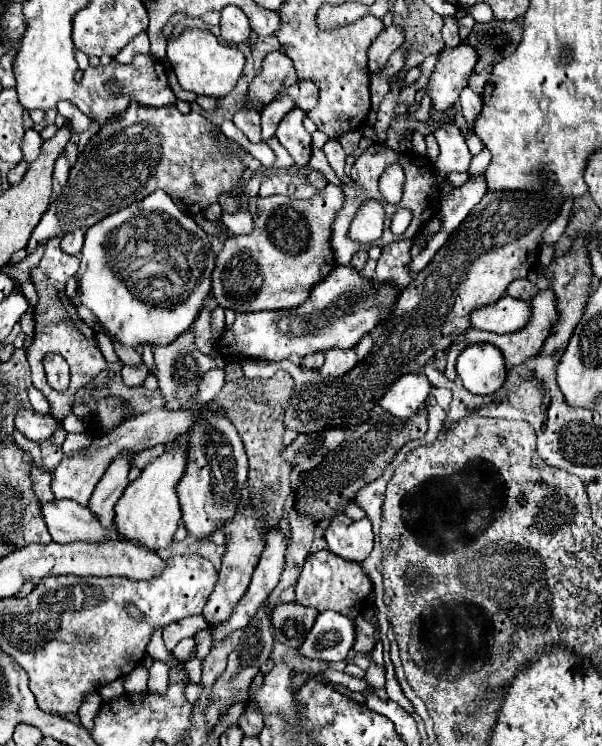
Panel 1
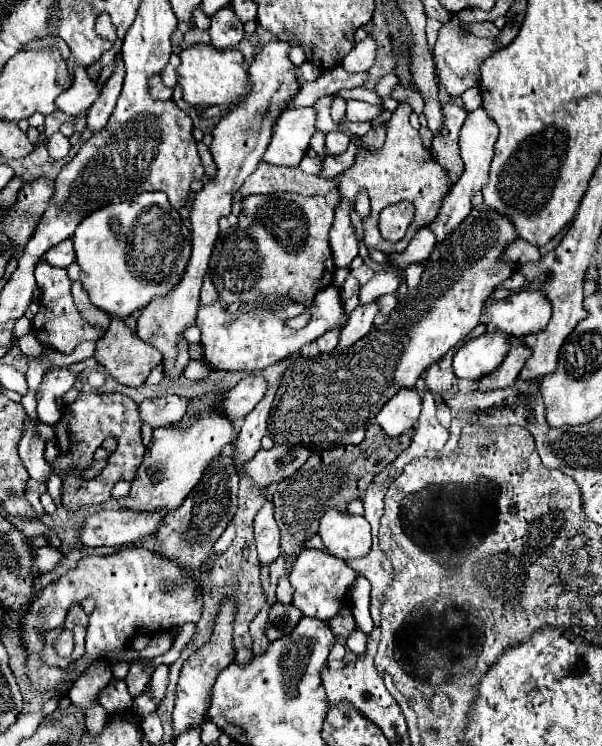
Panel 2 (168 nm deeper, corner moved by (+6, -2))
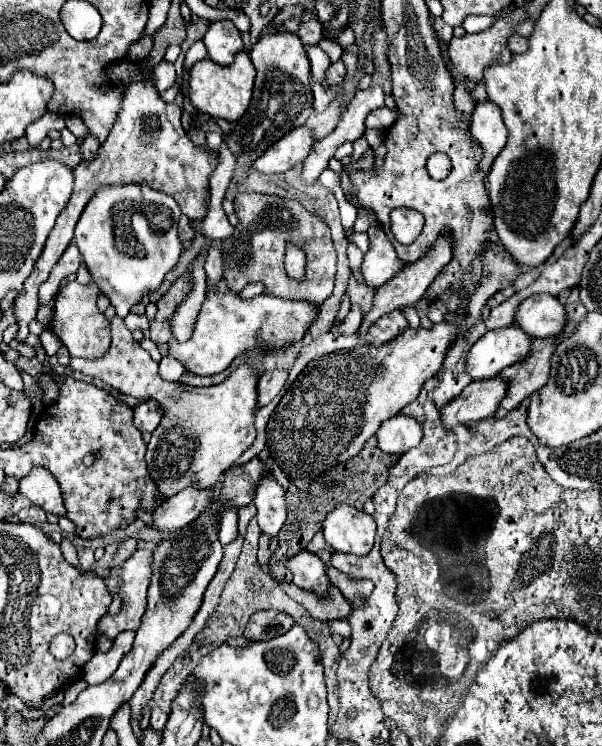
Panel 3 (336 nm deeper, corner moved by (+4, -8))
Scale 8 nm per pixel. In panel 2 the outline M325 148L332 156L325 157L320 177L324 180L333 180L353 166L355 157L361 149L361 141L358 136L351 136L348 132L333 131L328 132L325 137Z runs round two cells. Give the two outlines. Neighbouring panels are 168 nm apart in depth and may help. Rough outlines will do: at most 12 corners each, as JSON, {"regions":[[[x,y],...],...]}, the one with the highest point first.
{"regions":[[[328,132],[326,152],[338,156],[350,143],[348,132]],[[351,136],[347,150],[326,156],[320,177],[333,180],[353,166],[361,149],[358,136]]]}

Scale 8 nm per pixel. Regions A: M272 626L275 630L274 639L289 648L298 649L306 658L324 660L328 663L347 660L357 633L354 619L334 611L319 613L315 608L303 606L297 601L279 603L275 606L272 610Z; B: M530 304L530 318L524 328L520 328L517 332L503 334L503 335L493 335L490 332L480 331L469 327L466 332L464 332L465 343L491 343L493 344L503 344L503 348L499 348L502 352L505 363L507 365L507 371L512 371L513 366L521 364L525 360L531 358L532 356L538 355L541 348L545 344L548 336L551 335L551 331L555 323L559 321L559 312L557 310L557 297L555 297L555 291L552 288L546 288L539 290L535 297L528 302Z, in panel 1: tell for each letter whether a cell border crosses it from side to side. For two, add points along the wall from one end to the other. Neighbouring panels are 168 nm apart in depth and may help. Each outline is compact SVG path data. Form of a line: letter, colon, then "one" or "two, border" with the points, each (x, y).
A: two, border (320, 613), (315, 618), (314, 624), (298, 648)
B: one

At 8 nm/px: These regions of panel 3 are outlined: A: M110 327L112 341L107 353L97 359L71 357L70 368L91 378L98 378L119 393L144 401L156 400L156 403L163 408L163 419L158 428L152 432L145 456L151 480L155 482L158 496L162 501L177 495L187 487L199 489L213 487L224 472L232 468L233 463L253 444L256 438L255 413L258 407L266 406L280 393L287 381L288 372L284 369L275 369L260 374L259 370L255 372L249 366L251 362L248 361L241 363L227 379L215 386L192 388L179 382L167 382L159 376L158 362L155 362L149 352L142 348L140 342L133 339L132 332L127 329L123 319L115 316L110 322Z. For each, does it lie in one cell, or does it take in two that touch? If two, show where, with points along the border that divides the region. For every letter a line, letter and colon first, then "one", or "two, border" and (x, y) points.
A: two, border (259, 373), (255, 386), (257, 392), (256, 403), (258, 406)

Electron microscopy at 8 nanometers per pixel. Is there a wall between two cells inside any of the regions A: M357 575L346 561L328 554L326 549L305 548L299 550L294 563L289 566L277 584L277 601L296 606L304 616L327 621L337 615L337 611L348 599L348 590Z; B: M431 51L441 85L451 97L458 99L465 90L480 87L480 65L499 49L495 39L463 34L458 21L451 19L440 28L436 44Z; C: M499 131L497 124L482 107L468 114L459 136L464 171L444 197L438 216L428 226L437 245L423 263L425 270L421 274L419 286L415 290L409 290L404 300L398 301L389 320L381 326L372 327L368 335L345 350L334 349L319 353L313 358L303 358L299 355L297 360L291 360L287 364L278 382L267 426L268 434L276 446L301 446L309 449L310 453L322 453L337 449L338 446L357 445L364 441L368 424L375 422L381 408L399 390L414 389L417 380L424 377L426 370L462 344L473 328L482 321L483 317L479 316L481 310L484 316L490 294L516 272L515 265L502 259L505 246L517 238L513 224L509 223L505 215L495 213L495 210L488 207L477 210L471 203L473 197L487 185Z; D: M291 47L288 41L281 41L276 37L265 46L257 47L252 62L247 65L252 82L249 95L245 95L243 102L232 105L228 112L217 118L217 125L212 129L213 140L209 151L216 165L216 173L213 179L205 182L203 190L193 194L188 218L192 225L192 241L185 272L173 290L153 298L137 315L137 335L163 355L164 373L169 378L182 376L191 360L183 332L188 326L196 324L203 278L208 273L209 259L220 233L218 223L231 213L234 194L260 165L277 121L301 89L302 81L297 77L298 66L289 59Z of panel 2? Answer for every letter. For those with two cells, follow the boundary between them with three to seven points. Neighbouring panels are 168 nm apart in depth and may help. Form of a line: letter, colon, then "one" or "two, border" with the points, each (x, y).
A: two, border (289, 571), (288, 579), (293, 589), (292, 602)
B: one
C: two, border (472, 207), (468, 215), (445, 239), (437, 244)
D: one

